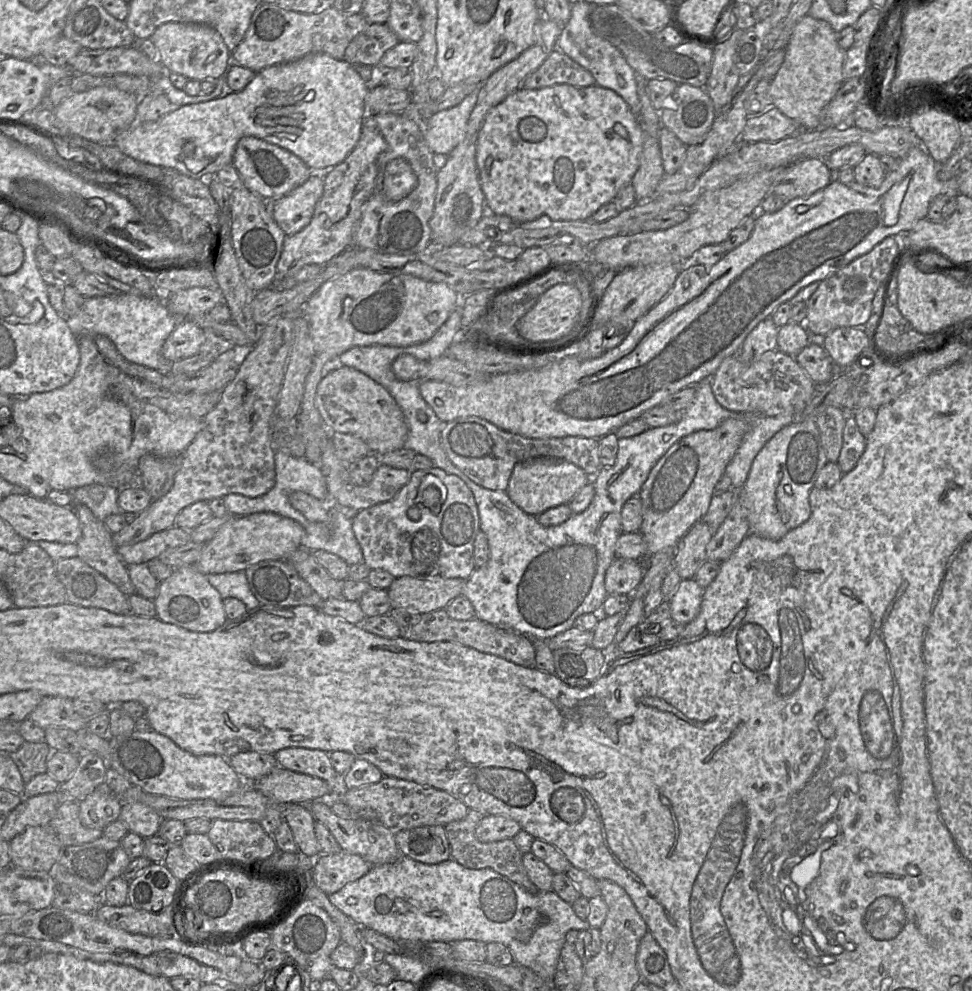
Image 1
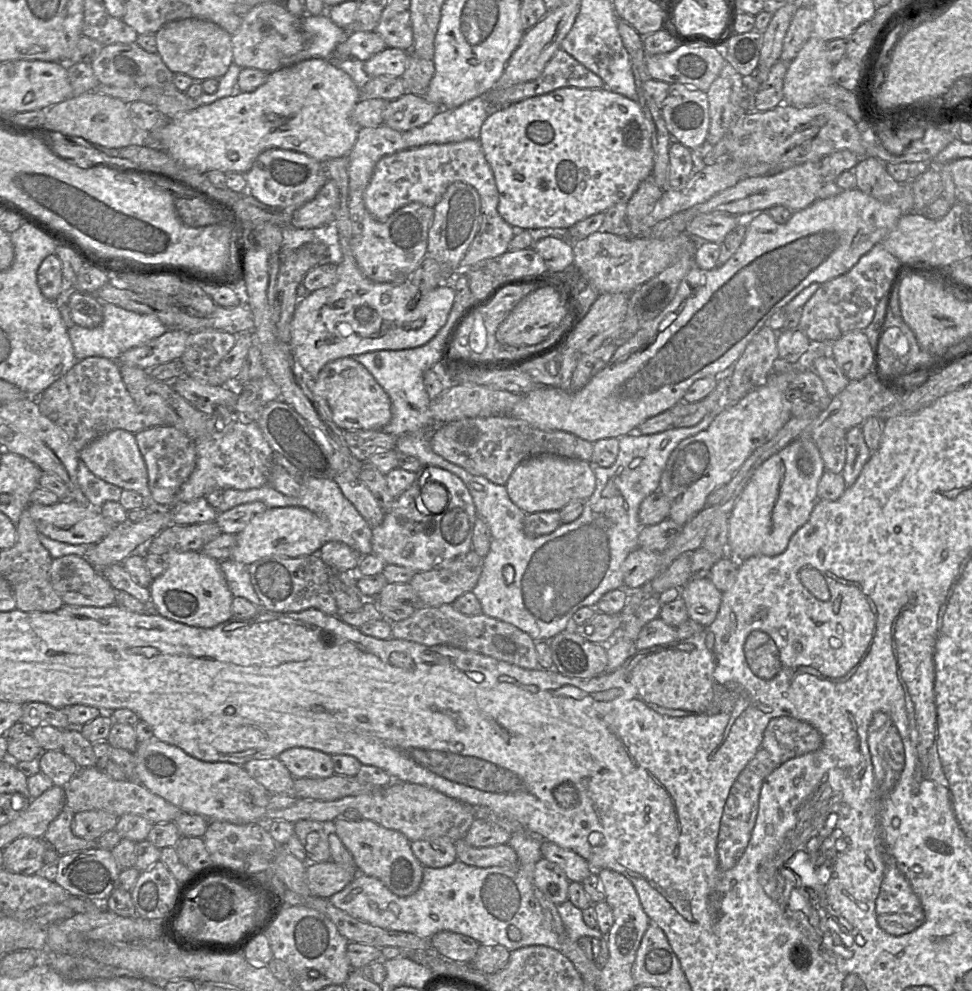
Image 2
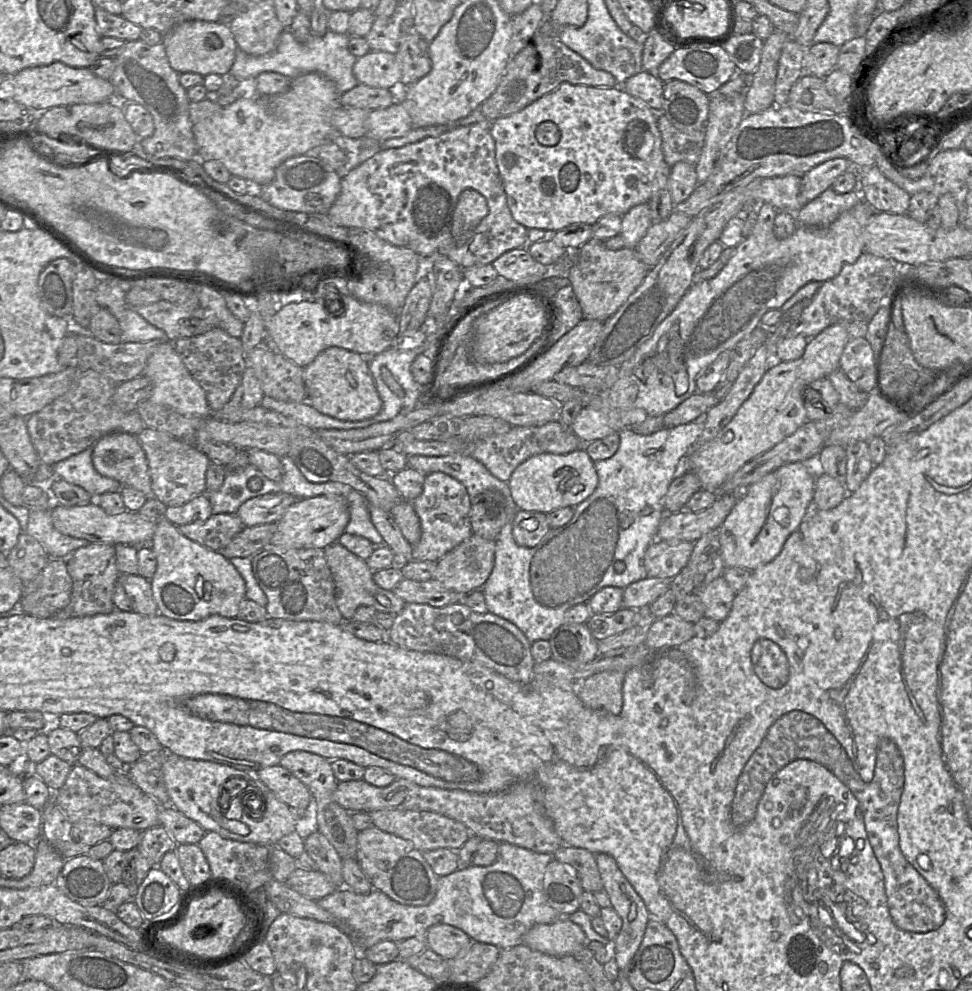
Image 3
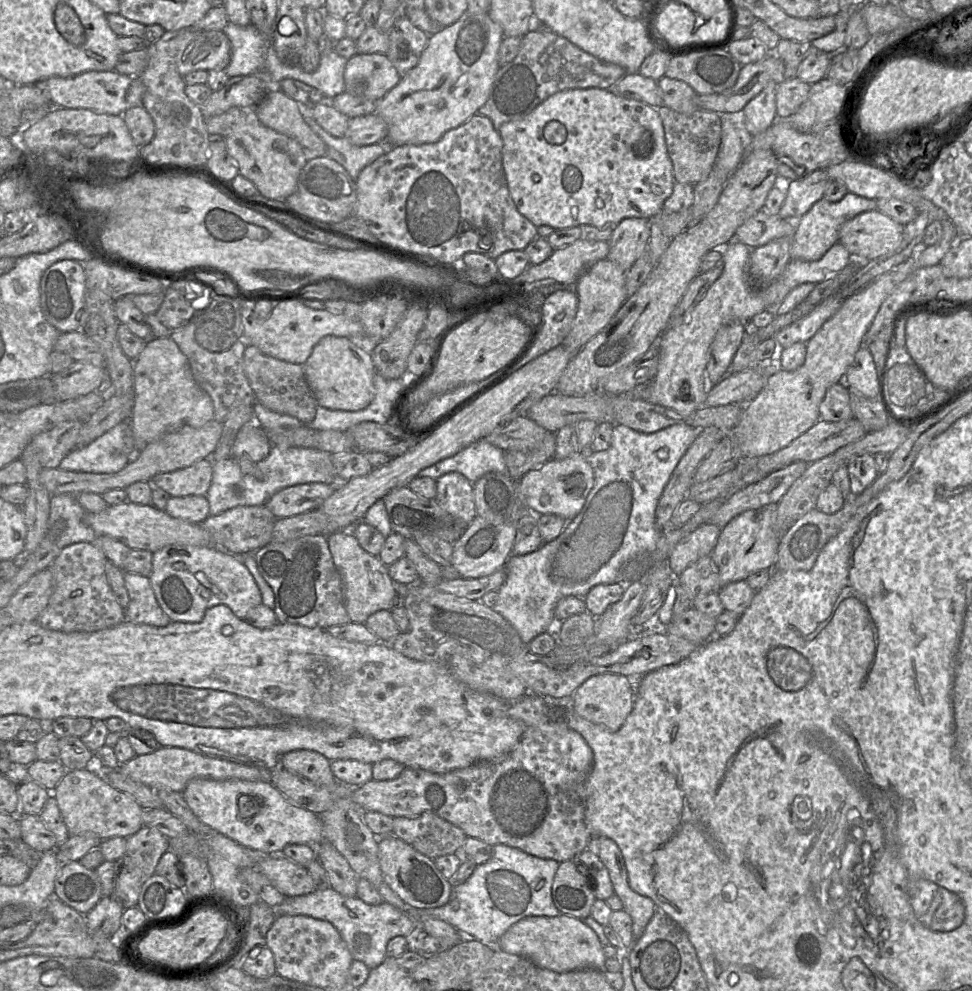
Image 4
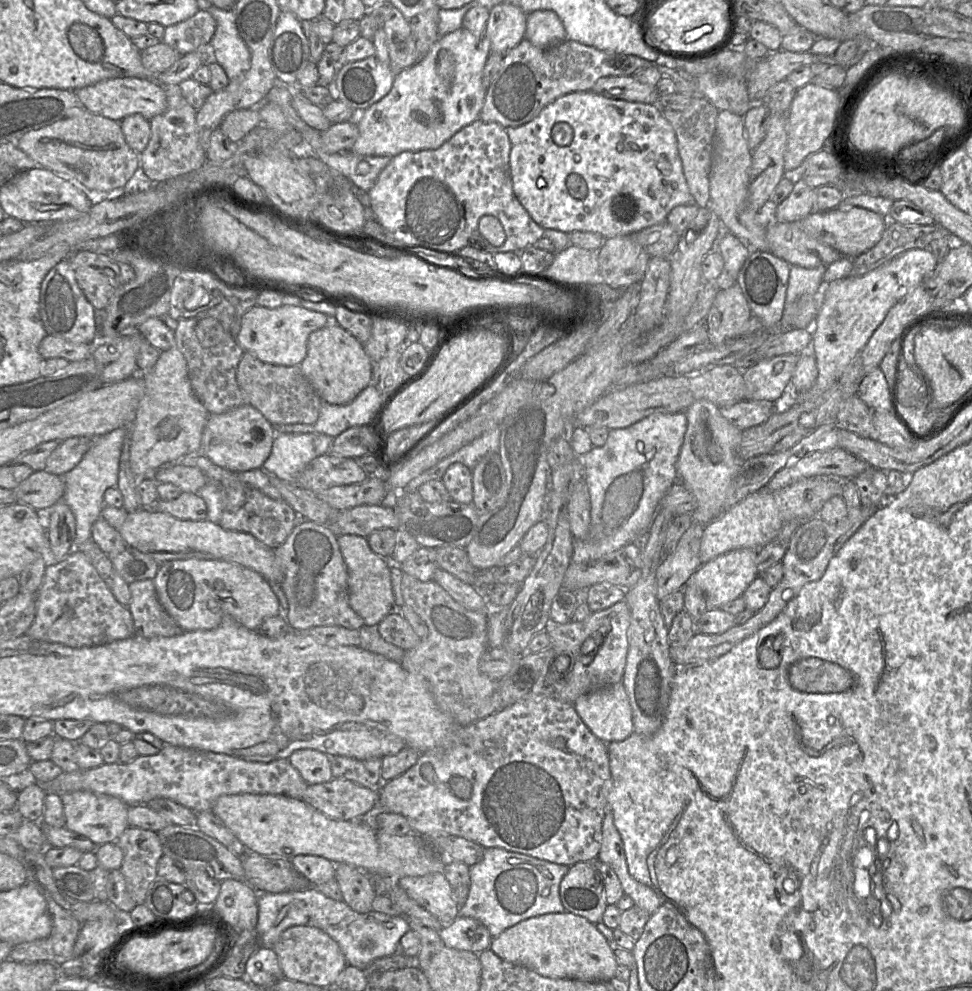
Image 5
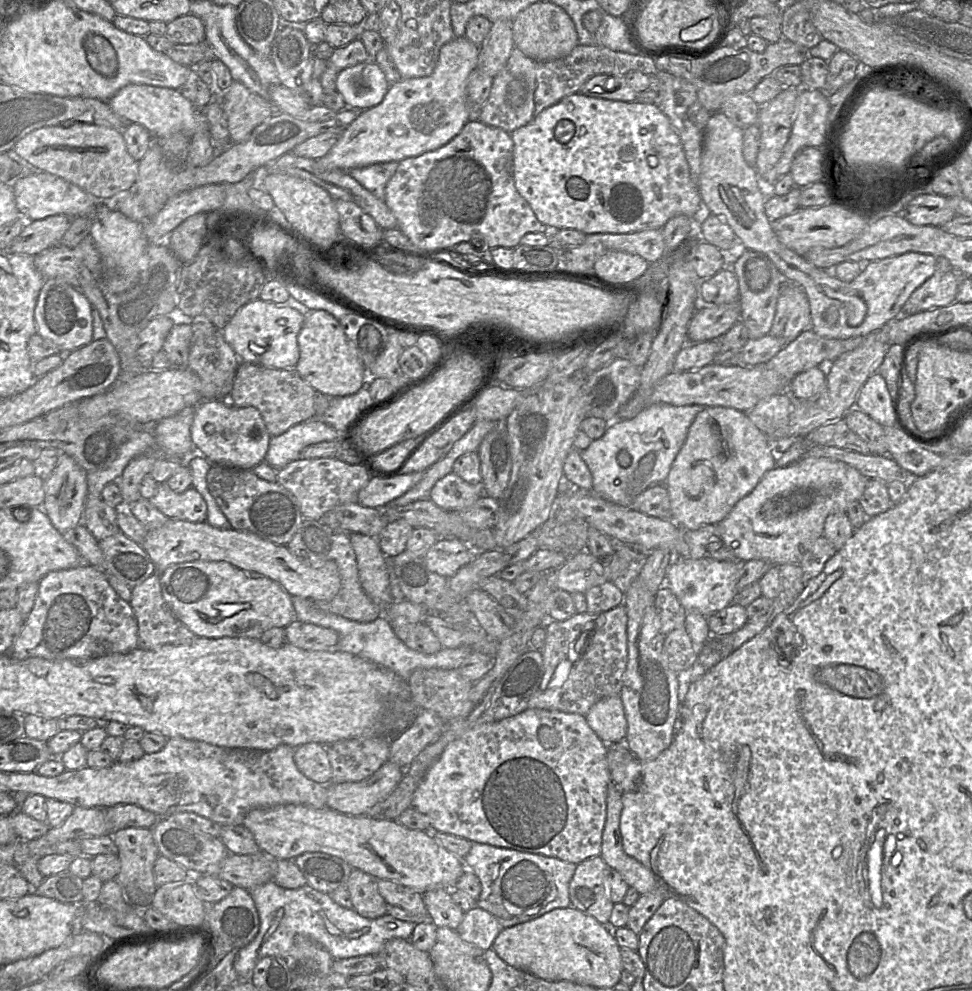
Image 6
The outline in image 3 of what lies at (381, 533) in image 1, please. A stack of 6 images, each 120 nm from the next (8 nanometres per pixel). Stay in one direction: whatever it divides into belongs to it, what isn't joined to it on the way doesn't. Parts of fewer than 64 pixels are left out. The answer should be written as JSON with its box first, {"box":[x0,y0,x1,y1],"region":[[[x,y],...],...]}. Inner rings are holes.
{"box":[411,472,473,561],"region":[[[443,472],[425,475],[423,491],[411,504],[420,519],[422,530],[419,542],[412,545],[412,561],[438,561],[473,534],[470,523],[471,499],[467,489],[461,482]]]}

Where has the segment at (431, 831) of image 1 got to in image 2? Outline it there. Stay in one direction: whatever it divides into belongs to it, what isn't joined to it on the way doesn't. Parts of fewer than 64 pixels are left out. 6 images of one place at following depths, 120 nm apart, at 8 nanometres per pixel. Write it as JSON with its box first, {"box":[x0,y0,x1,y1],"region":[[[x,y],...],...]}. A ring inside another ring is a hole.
{"box":[411,837,457,868],"region":[[[434,837],[411,842],[411,850],[424,867],[442,868],[457,861],[454,842],[448,837]]]}

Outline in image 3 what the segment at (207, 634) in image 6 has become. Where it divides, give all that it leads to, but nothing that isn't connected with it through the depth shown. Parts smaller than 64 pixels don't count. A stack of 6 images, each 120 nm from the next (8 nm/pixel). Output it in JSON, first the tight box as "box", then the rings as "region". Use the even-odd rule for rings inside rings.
{"box":[149,516,246,622],"region":[[[165,516],[155,522],[149,546],[157,559],[157,570],[150,581],[158,614],[193,622],[215,614],[236,618],[241,602],[246,599],[246,584],[231,561],[221,552],[185,537]]]}

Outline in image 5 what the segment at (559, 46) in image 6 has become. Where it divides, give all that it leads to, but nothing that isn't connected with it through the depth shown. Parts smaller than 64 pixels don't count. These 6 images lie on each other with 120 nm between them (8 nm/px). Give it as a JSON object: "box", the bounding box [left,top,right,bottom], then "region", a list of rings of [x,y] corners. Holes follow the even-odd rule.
{"box":[525,10,567,48],"region":[[[537,10],[527,15],[525,39],[536,47],[546,48],[567,40],[567,35],[555,12]]]}

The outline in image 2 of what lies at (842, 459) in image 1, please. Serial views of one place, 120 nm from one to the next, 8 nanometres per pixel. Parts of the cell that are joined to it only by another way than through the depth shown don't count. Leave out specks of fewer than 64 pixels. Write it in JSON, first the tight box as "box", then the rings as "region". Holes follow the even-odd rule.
{"box":[842,426,871,486],"region":[[[854,426],[849,429],[846,432],[846,460],[842,471],[847,486],[855,483],[871,454],[861,428]]]}

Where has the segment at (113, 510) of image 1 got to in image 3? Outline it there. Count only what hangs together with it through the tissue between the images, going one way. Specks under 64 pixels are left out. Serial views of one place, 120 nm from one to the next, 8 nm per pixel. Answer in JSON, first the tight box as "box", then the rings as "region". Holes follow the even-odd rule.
{"box":[53,445,123,499],"region":[[[94,445],[55,464],[53,476],[82,487],[96,499],[104,493],[120,491],[123,485],[96,471],[92,462],[93,449]]]}

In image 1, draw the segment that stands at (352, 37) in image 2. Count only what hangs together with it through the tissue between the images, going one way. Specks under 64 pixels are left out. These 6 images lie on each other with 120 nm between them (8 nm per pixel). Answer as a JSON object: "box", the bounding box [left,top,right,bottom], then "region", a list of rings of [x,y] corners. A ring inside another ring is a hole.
{"box":[344,24,399,67],"region":[[[369,24],[347,46],[344,61],[353,66],[377,67],[383,55],[399,42],[385,24]]]}

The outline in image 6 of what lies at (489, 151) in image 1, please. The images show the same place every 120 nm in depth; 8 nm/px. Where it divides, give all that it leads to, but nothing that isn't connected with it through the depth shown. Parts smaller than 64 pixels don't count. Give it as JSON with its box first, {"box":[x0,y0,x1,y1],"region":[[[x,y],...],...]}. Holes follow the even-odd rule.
{"box":[510,93,702,234],"region":[[[574,93],[544,109],[530,123],[510,133],[513,141],[513,177],[519,194],[528,202],[537,219],[548,229],[575,229],[584,234],[626,234],[640,230],[661,229],[674,216],[693,218],[702,202],[699,189],[692,181],[680,137],[668,117],[654,104],[623,102]]]}

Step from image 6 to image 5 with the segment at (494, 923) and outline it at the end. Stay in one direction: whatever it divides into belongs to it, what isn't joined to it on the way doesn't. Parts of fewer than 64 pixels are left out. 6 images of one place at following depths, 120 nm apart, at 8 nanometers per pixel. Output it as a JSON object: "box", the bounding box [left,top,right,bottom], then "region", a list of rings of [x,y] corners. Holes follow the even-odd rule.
{"box":[439,916,492,954],"region":[[[458,916],[451,924],[439,930],[443,943],[457,950],[466,950],[479,954],[489,949],[492,936],[487,927],[479,920]]]}

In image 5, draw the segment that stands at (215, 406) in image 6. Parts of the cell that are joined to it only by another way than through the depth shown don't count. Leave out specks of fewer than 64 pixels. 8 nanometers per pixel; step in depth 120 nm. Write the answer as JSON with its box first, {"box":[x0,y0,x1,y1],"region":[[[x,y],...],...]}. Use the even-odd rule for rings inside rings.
{"box":[200,404,275,472],"region":[[[244,404],[223,414],[210,414],[203,430],[200,453],[232,472],[258,469],[269,457],[275,435],[274,426],[253,406]]]}

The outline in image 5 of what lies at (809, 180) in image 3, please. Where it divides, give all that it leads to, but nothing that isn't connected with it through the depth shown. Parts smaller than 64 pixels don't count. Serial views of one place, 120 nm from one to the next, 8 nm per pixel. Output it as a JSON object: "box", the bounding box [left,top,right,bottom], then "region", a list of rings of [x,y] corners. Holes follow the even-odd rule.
{"box":[774,177,815,222],"region":[[[793,177],[794,187],[775,209],[774,218],[780,222],[800,222],[815,210],[815,189],[802,178]]]}

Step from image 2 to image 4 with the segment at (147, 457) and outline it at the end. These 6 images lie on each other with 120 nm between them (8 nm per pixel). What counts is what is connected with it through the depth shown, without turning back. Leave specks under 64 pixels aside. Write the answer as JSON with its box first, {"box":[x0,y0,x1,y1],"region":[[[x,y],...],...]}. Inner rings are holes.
{"box":[151,458,212,497],"region":[[[209,458],[172,472],[159,473],[151,480],[153,487],[163,489],[170,497],[205,496],[211,482],[212,461]]]}

